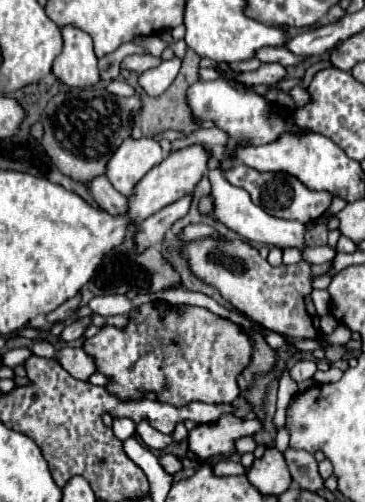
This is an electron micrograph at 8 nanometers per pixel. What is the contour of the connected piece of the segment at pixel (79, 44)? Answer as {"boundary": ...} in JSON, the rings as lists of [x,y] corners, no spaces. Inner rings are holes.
{"boundary":[[[64,26],[62,38],[64,50],[52,66],[56,78],[72,88],[96,86],[100,82],[100,70],[92,52],[92,38],[74,26]]]}

